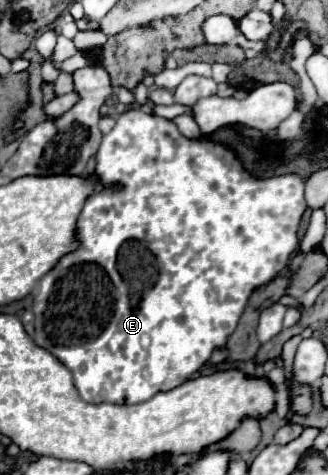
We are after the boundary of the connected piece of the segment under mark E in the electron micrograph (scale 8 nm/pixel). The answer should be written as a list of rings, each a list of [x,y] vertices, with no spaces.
[[[137,107],[121,113],[115,127],[107,135],[103,135],[95,161],[95,177],[101,181],[103,189],[89,195],[85,201],[85,207],[79,215],[75,229],[75,237],[79,241],[77,249],[61,257],[57,267],[43,275],[43,279],[39,281],[39,287],[33,297],[35,343],[53,353],[73,373],[75,387],[83,401],[135,405],[151,399],[159,391],[175,389],[177,385],[185,383],[193,373],[197,373],[215,349],[225,347],[229,335],[235,331],[239,323],[241,313],[245,311],[251,293],[259,285],[267,285],[269,281],[273,281],[287,267],[295,249],[299,249],[297,231],[301,215],[307,209],[303,197],[305,181],[297,173],[259,179],[243,167],[243,161],[227,145],[215,143],[205,137],[189,139],[181,135],[181,131],[171,119],[149,115],[145,111],[139,111]]]

